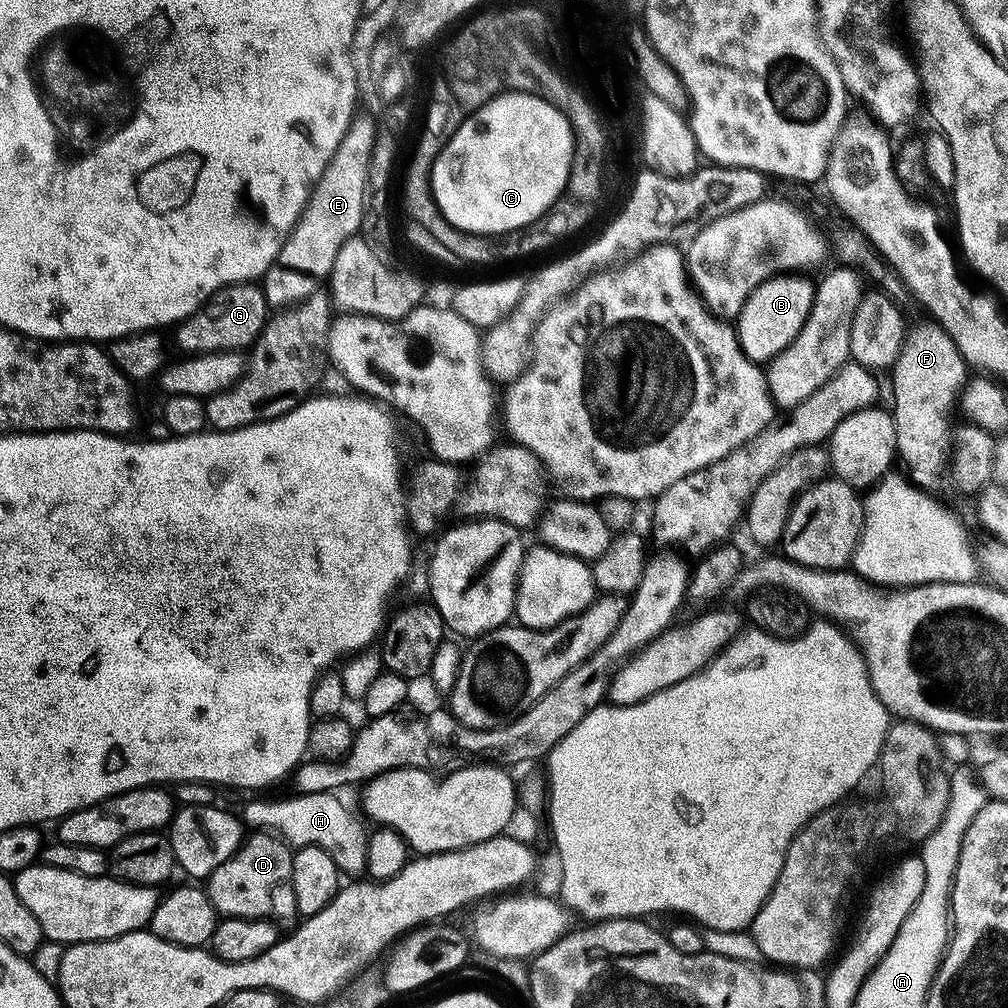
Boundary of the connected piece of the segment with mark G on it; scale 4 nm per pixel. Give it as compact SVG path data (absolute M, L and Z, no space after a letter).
M259 283L232 284L216 293L203 308L175 329L176 344L189 357L205 356L211 352L244 352L259 340L269 319L266 294Z

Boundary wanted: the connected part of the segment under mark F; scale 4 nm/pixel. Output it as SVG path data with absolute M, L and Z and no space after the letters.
M927 323L907 331L903 350L890 377L899 459L908 463L911 479L917 485L925 490L936 490L934 488L944 480L944 471L950 468L950 457L954 452L952 411L957 411L961 393L970 380L970 367L951 336L937 323Z

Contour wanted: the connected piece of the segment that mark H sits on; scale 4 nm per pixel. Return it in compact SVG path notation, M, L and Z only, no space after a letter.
M328 793L299 795L282 802L252 802L242 811L242 818L249 829L270 831L293 849L318 846L326 850L343 875L362 874L368 863L368 834L360 830L343 802L337 798L335 793Z

